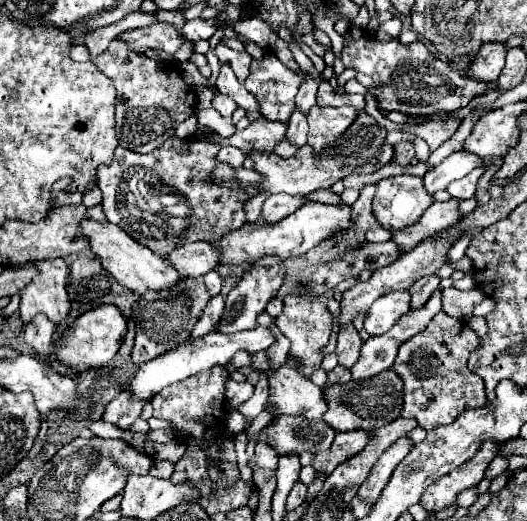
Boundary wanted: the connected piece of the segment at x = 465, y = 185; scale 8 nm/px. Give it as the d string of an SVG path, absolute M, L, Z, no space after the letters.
M478 167L478 169L474 169L470 175L466 175L464 179L458 179L458 181L450 183L450 185L446 187L446 191L448 191L454 199L470 199L470 197L474 197L474 193L476 193L476 185L478 185L478 179L480 179L482 173L484 173L484 171Z

